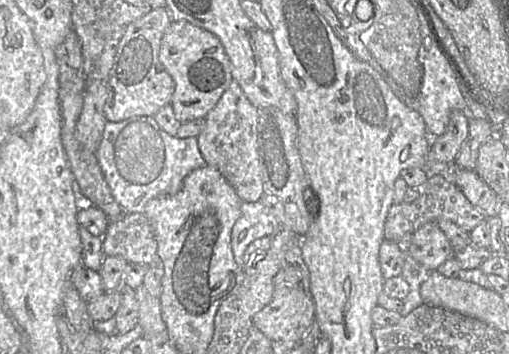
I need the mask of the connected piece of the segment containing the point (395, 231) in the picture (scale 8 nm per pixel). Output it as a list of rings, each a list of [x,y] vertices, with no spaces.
[[[430,174],[426,183],[420,188],[420,196],[411,203],[394,203],[390,207],[385,224],[384,239],[398,242],[405,234],[414,233],[422,225],[430,221],[447,219],[462,230],[470,233],[486,216],[474,207],[463,192],[439,174]]]

